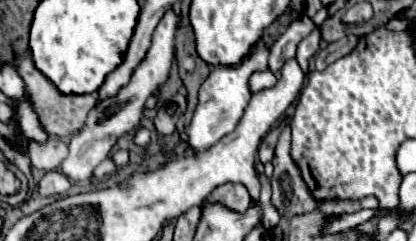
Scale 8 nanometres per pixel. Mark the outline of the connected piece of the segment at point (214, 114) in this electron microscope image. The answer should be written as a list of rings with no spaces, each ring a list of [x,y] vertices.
[[[258,42],[252,48],[252,54],[248,54],[238,66],[228,66],[228,68],[216,66],[210,72],[210,76],[200,86],[200,102],[198,102],[198,108],[196,108],[194,118],[190,122],[190,128],[186,132],[188,144],[196,154],[208,150],[222,136],[230,134],[238,126],[238,122],[244,116],[244,110],[248,106],[248,100],[252,98],[248,80],[254,72],[264,72],[264,70],[268,70],[268,48],[262,42]]]

